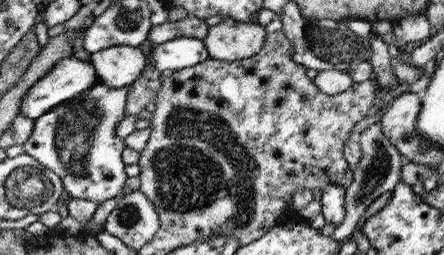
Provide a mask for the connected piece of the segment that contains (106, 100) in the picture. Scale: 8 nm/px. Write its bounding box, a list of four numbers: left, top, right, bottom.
[24,79,130,203]

